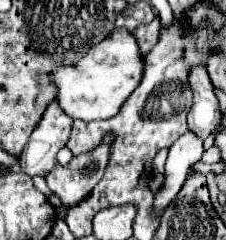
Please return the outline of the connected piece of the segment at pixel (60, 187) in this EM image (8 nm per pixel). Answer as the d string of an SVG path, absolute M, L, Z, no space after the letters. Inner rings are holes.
M107 136L105 142L93 152L75 156L67 166L55 166L45 176L49 190L57 194L65 204L81 202L103 176L109 156L109 142L111 136Z

